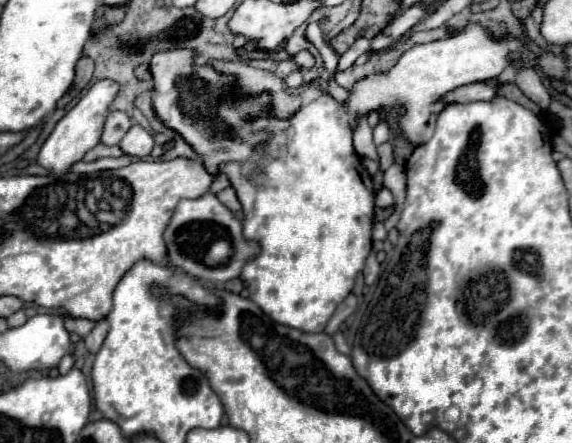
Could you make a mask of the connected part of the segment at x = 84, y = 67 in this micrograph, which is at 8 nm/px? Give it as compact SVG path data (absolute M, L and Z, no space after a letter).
M87 56L79 58L77 68L75 68L75 82L73 82L73 88L71 88L71 92L59 102L59 106L65 106L75 94L79 94L79 92L89 84L91 74L93 74L93 62L91 62L91 58L87 58Z

